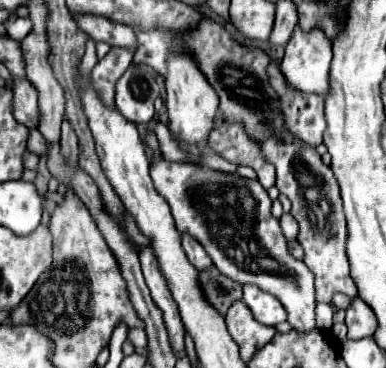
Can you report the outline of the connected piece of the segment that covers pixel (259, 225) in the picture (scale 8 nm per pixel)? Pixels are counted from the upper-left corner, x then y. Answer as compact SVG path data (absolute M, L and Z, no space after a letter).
M160 160L158 164L154 164L150 168L150 174L152 174L156 190L170 204L176 228L196 238L204 246L208 256L212 258L214 266L222 270L222 274L226 274L234 282L254 284L260 290L276 296L286 308L288 322L292 324L294 330L310 332L312 328L316 328L314 274L308 270L308 266L302 260L296 260L290 256L286 248L286 238L278 226L278 220L272 216L272 200L268 198L268 192L262 188L258 180L248 180L238 174L226 174L226 172L218 172L204 166L178 164L178 162L168 162L168 160Z

